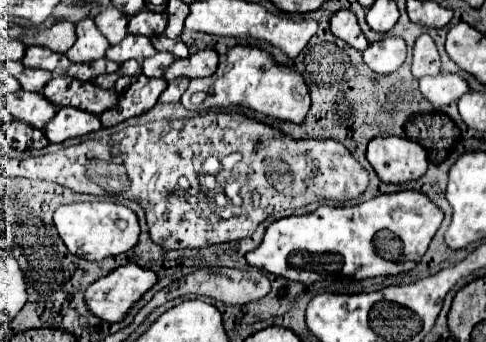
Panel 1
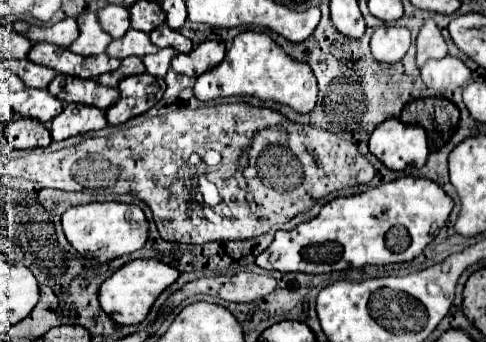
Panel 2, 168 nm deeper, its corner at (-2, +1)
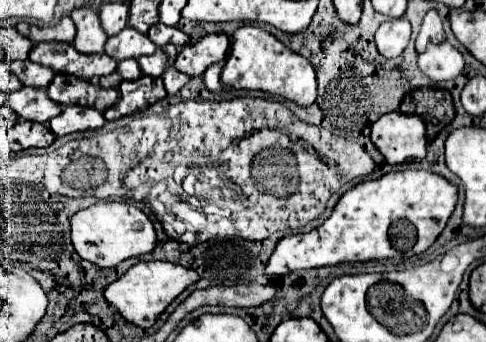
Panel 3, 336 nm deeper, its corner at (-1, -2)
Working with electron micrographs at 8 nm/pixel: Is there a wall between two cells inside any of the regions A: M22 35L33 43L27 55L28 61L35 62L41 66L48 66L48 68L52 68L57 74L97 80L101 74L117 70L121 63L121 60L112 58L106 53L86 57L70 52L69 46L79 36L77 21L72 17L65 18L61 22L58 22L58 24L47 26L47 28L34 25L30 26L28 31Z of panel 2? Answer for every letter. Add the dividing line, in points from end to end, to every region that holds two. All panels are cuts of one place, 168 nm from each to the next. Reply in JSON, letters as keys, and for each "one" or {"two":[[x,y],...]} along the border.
{"A":{"two":[[33,43],[46,41],[68,48]]}}

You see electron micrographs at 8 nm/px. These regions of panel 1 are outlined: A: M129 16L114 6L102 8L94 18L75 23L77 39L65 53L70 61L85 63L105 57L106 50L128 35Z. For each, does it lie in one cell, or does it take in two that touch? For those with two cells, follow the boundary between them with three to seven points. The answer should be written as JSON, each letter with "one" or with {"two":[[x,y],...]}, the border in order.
{"A":{"two":[[93,18],[98,30],[110,45]]}}

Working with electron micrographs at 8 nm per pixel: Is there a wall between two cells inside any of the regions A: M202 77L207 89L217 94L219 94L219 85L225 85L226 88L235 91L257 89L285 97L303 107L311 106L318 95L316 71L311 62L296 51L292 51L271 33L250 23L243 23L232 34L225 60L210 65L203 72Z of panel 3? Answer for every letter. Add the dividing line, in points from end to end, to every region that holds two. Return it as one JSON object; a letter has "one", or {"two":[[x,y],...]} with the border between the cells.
{"A":"one"}

